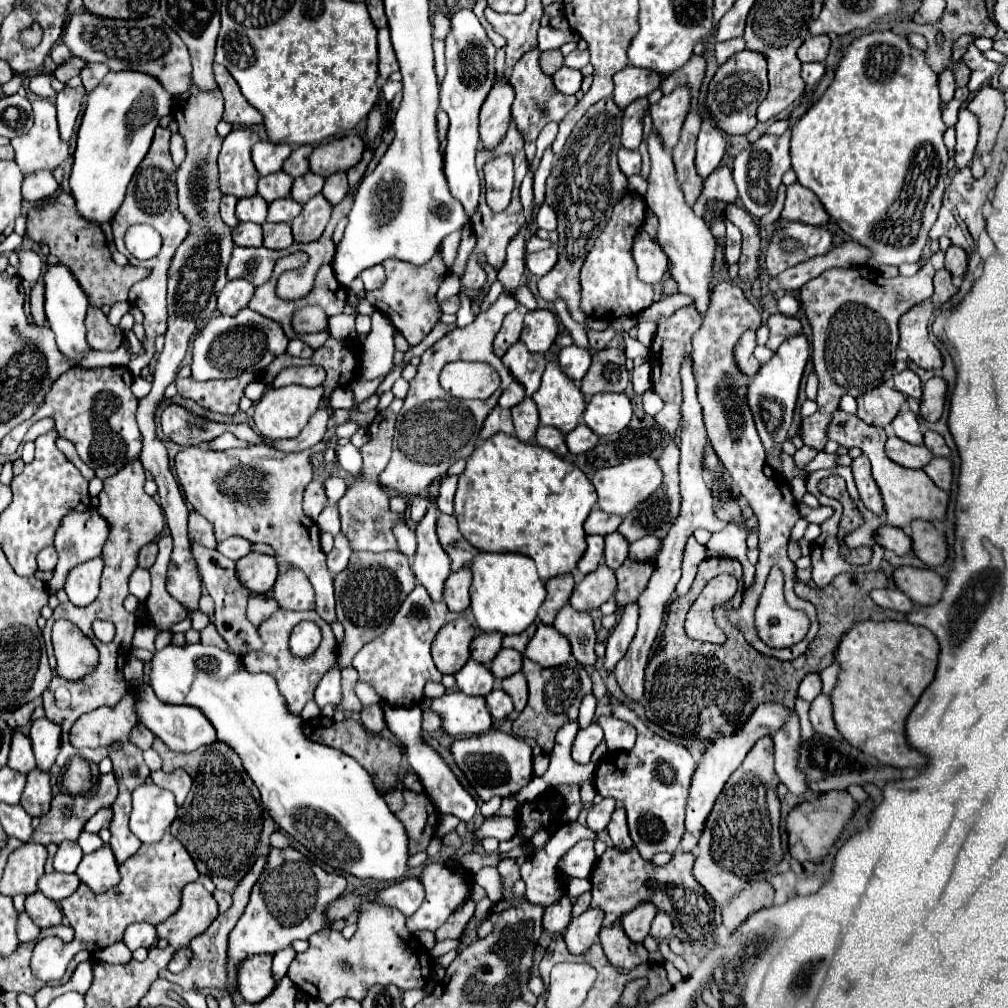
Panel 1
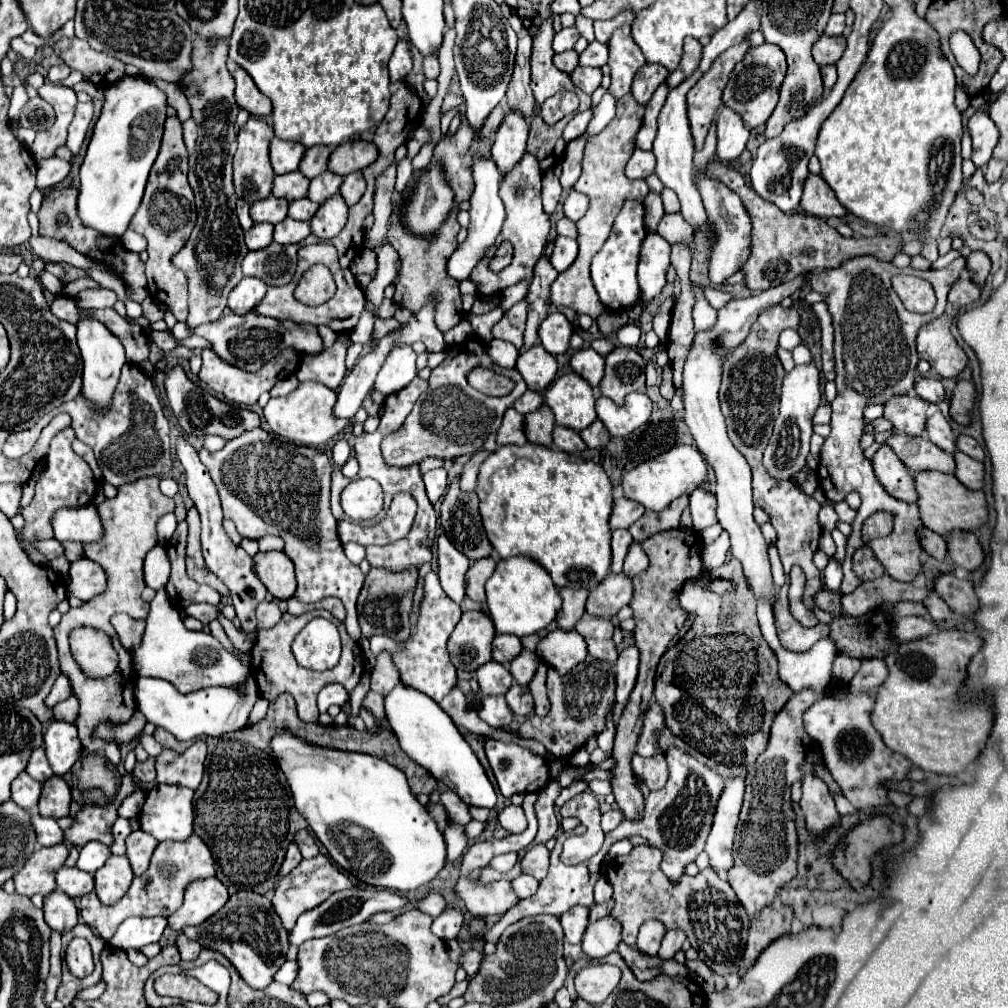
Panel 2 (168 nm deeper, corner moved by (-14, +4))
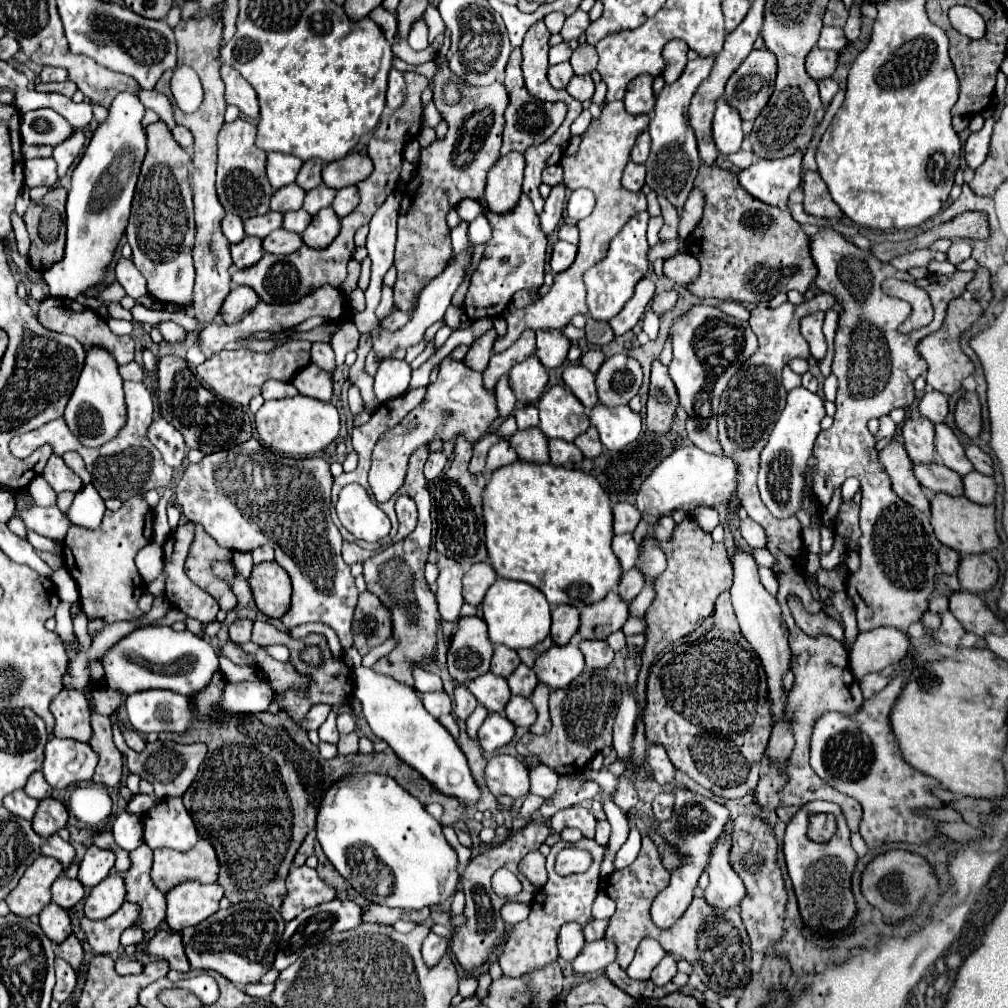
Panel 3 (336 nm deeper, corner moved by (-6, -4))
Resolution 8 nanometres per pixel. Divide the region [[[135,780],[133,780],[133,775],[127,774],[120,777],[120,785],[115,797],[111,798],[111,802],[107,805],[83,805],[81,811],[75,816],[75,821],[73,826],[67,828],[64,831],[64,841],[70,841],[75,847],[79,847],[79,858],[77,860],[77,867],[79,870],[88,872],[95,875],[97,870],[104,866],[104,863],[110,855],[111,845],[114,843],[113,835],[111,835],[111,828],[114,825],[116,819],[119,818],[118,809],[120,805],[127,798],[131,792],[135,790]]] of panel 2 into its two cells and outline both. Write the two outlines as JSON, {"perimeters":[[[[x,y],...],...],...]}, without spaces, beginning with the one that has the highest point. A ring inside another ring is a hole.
{"perimeters":[[[[133,775],[120,777],[120,785],[115,797],[107,805],[83,805],[75,816],[73,826],[64,831],[64,841],[70,841],[75,847],[81,848],[87,842],[97,841],[111,846],[114,843],[111,828],[119,818],[118,809],[131,792],[135,790]]],[[[92,841],[79,849],[79,858],[77,867],[79,870],[95,875],[97,870],[104,866],[104,863],[112,855],[111,846],[102,844],[102,842]]]]}

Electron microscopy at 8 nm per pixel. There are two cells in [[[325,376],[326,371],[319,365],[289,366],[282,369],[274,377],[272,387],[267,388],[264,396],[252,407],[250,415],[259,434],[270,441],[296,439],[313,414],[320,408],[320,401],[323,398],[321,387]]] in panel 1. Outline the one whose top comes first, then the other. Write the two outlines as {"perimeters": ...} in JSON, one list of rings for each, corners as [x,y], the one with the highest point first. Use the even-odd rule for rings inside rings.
{"perimeters":[[[[319,365],[289,366],[282,369],[273,380],[272,387],[281,388],[284,386],[299,385],[309,388],[322,387],[326,371]]],[[[291,385],[281,388],[267,388],[264,396],[254,403],[251,410],[253,423],[259,434],[270,441],[281,439],[296,439],[300,431],[306,427],[310,418],[320,408],[323,398],[321,387]]]]}

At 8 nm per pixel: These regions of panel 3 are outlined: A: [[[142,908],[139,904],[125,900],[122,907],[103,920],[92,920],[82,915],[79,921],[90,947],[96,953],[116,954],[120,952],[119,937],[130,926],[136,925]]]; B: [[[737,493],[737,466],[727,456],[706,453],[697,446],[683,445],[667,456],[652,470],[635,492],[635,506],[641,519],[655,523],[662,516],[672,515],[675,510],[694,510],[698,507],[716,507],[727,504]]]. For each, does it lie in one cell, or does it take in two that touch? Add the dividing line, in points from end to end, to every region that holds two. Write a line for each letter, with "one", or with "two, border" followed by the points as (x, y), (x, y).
A: one
B: one

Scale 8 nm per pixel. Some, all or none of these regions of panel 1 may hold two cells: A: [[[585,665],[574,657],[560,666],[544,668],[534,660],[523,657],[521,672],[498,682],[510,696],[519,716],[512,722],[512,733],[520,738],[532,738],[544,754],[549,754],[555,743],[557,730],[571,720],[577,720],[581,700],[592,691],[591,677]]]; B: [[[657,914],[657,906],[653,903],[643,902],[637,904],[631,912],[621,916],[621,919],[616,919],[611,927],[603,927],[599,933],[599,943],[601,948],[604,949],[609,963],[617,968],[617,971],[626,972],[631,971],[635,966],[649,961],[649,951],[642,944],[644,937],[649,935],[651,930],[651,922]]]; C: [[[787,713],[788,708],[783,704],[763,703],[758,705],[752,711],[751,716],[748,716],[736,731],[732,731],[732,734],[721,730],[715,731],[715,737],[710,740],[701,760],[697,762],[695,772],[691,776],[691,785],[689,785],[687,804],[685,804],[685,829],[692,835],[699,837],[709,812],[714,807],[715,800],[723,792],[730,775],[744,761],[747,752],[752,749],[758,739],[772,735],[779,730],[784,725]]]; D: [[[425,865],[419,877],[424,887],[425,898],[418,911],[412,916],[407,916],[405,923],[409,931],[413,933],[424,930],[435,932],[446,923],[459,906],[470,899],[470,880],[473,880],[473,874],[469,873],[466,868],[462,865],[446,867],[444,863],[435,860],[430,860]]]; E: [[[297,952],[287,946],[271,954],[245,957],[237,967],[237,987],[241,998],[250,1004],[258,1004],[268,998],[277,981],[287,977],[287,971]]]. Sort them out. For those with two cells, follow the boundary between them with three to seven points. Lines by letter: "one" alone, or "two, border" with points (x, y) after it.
A: two, border (521, 670), (526, 680), (528, 692), (521, 712)
B: two, border (621, 919), (621, 927), (627, 937), (641, 943)
C: one
D: one
E: two, border (273, 955), (271, 973), (276, 981)

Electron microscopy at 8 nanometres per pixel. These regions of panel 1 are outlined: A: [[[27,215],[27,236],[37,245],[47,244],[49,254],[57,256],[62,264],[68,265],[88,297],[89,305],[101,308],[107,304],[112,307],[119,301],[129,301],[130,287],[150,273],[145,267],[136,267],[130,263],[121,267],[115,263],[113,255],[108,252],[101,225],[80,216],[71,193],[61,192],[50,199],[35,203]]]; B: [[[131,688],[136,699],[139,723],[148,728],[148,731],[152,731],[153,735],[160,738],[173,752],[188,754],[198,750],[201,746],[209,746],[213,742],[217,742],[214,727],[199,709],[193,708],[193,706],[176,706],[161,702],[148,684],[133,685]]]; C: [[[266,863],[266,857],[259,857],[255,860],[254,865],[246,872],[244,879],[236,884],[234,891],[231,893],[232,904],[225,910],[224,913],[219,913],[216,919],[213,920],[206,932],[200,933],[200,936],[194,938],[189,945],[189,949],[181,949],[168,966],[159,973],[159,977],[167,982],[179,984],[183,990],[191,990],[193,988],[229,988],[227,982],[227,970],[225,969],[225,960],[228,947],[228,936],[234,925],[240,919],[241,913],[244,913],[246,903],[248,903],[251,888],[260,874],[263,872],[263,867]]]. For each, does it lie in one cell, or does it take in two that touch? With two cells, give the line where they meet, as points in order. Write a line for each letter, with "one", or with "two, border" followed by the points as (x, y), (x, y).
A: one
B: one
C: two, border (189, 949), (190, 959), (181, 971), (173, 972), (166, 968)

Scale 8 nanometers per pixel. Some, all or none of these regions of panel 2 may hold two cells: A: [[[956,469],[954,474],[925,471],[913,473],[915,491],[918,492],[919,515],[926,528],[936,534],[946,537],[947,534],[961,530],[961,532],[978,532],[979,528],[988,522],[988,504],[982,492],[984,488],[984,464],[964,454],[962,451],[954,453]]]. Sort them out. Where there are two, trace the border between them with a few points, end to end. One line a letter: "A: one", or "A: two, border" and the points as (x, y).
A: two, border (952, 475), (967, 487), (981, 491)

